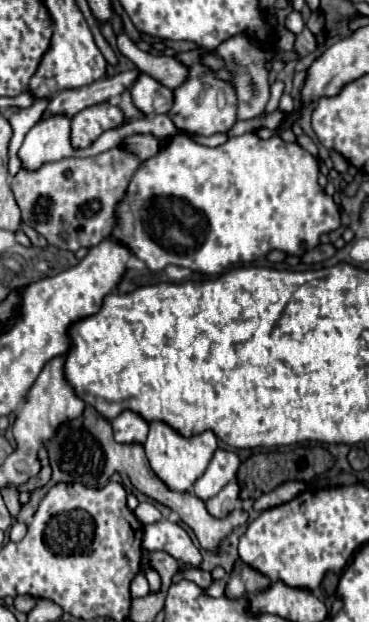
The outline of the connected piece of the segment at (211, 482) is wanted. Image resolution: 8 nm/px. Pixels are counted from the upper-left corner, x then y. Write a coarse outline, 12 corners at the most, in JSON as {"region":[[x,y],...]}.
{"region":[[217,449],[193,493],[207,501],[239,469],[239,455]]}

